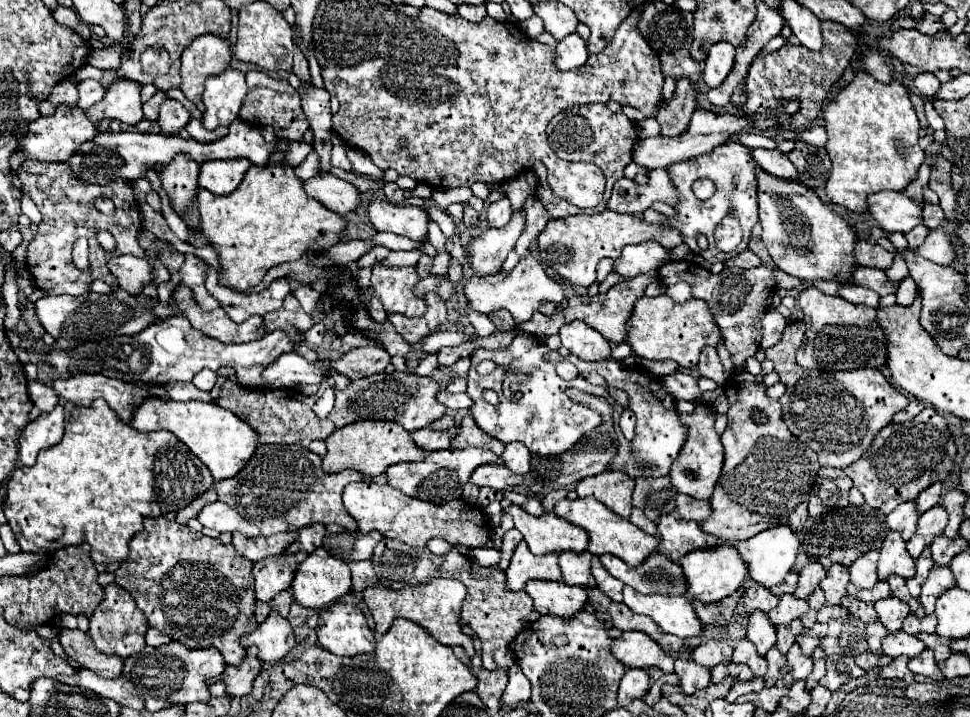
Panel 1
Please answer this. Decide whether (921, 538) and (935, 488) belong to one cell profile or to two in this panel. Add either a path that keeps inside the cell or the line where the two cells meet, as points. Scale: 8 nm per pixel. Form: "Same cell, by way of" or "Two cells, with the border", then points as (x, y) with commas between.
Two cells, with the border (921, 514), (928, 511), (928, 509), (932, 509), (932, 507), (939, 505)

